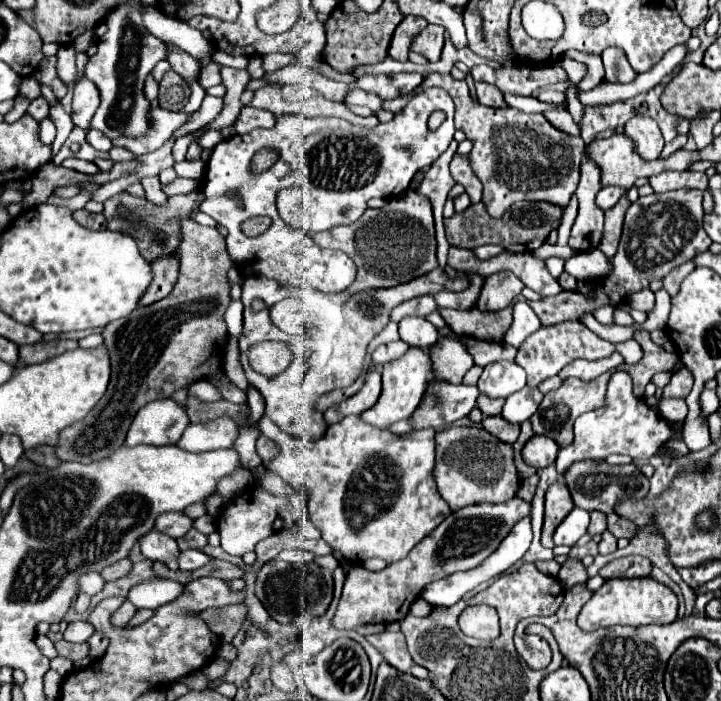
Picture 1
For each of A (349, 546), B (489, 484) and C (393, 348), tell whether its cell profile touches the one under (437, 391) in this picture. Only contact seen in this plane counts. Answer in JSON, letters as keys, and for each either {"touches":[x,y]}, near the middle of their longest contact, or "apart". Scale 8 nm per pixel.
{"A":{"touches":[424,428]},"B":{"touches":[443,427]},"C":"apart"}

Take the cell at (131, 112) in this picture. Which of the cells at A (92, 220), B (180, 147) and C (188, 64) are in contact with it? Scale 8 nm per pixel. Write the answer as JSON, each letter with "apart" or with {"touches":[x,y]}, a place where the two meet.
{"A":"apart","B":"apart","C":{"touches":[167,51]}}

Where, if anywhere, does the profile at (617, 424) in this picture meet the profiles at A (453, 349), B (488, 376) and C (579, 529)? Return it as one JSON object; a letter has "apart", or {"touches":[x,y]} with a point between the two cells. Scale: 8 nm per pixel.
{"A":"apart","B":"apart","C":"apart"}

